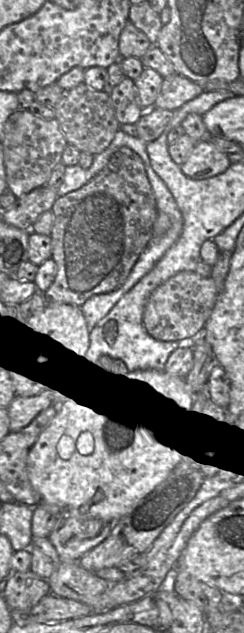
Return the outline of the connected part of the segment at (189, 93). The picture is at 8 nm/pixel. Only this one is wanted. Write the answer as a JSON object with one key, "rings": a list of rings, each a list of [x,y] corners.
{"rings":[[[176,73],[164,78],[154,108],[175,111],[202,92],[198,83]]]}

